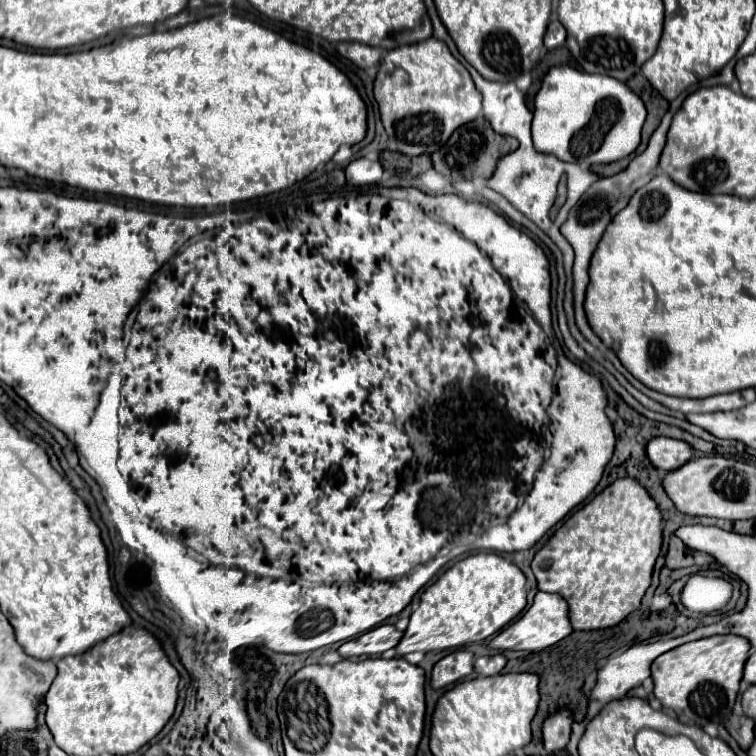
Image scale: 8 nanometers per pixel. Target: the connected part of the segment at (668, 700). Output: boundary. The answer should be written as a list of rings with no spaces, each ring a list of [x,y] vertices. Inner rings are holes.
[[[712,635],[674,647],[656,657],[650,667],[654,695],[664,709],[674,711],[678,717],[686,717],[692,725],[722,725],[732,715],[738,685],[742,679],[742,667],[748,655],[750,643],[738,635]]]

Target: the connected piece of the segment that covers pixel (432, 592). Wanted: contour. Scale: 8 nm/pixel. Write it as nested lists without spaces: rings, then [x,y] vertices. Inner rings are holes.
[[[488,551],[468,555],[456,561],[422,593],[420,607],[410,615],[408,629],[394,649],[402,657],[412,651],[426,653],[484,641],[518,617],[524,607],[526,577],[514,563]]]

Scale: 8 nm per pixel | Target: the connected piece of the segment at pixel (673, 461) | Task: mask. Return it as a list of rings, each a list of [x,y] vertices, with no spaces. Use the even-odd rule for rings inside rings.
[[[654,437],[646,445],[646,457],[656,469],[670,471],[684,465],[690,459],[690,445],[670,437]]]

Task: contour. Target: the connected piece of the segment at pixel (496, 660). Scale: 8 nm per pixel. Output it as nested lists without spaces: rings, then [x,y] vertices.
[[[498,653],[498,655],[488,655],[488,657],[480,657],[476,659],[474,663],[474,671],[482,677],[490,677],[490,675],[496,675],[504,669],[506,665],[506,659]]]

